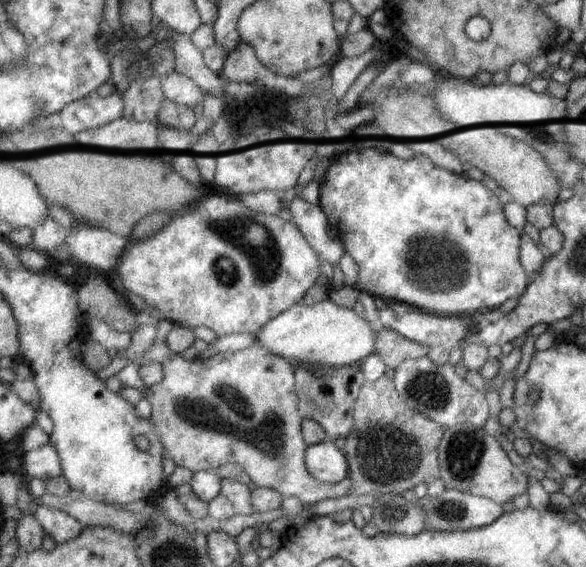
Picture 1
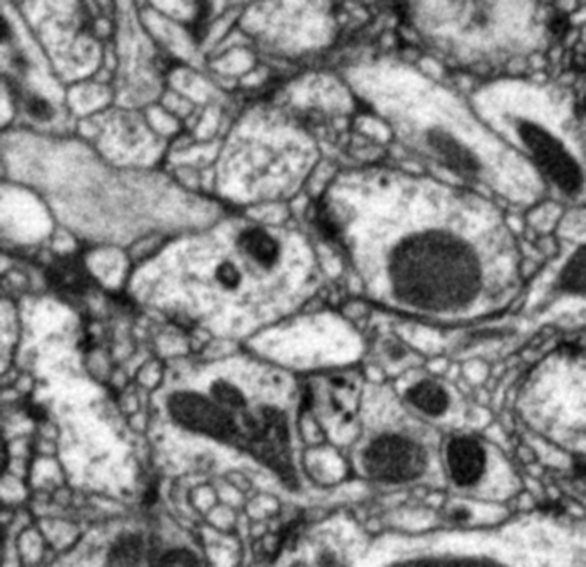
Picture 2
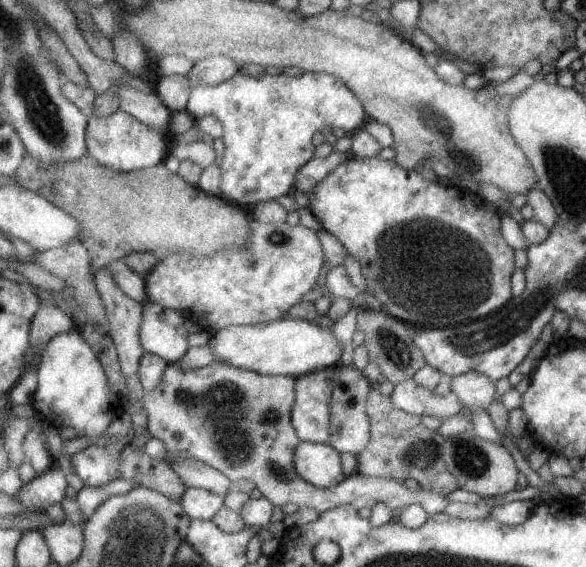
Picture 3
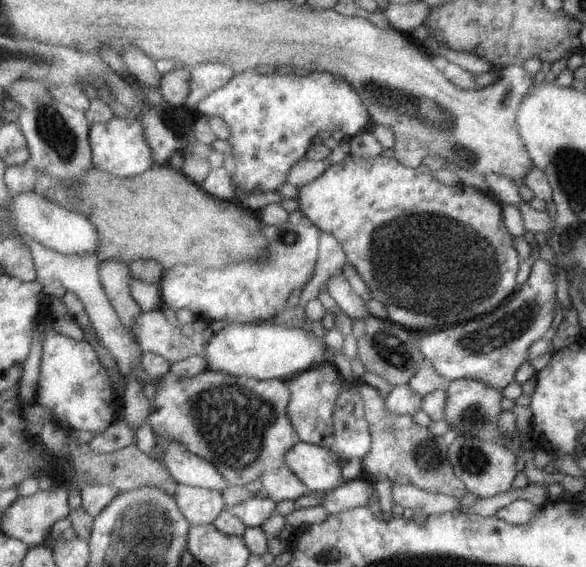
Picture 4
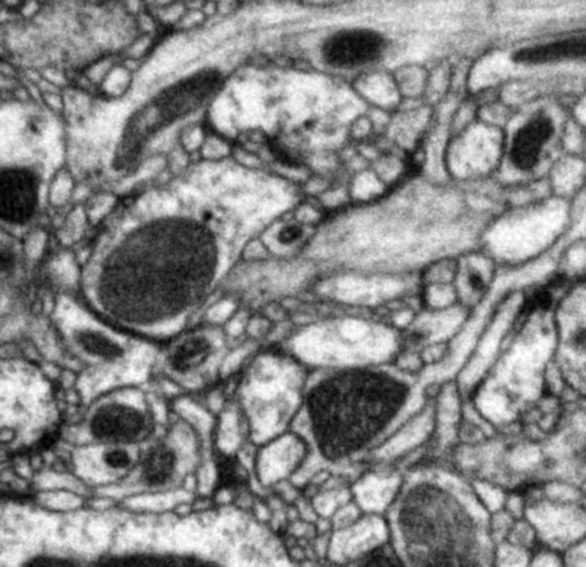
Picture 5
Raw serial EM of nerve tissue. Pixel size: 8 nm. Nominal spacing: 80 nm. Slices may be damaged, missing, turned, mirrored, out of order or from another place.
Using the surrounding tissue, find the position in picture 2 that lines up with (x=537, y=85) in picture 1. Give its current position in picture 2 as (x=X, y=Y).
(x=537, y=76)

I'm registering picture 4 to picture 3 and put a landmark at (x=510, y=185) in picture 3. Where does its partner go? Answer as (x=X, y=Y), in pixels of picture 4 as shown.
(x=513, y=177)

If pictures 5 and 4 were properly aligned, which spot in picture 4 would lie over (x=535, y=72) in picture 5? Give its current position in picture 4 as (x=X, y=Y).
(x=53, y=78)

